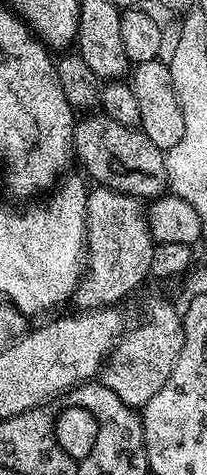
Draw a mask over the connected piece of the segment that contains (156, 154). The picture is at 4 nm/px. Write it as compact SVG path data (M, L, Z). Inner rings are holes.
M82 115L74 122L74 152L90 172L89 180L139 199L153 199L167 192L166 154L156 148L141 128L129 129L105 115Z

